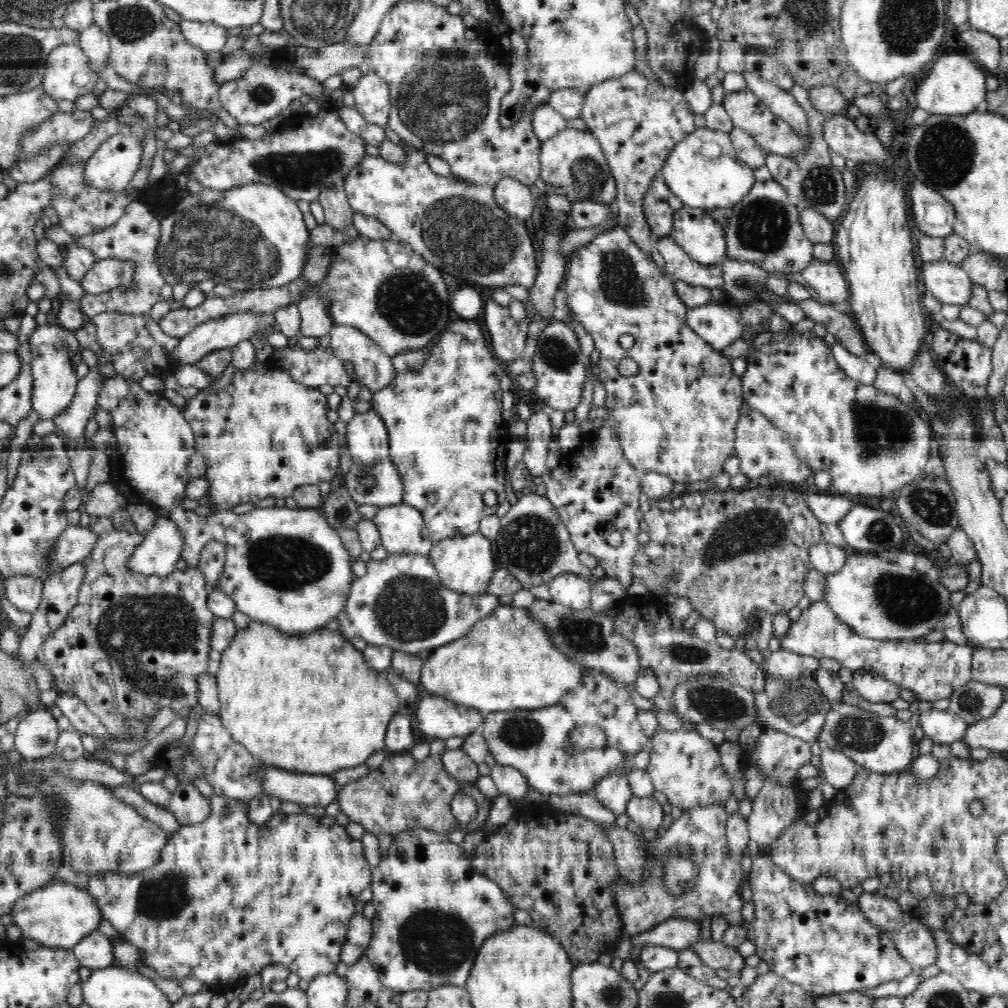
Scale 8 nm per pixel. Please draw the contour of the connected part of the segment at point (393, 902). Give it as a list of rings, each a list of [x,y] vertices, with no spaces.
[[[416,828],[396,834],[388,848],[388,856],[372,869],[370,884],[376,914],[370,920],[373,932],[364,952],[380,976],[380,983],[400,994],[412,990],[428,993],[442,984],[465,987],[484,942],[497,932],[515,926],[516,907],[498,884],[474,869],[462,845],[451,842],[447,833]]]

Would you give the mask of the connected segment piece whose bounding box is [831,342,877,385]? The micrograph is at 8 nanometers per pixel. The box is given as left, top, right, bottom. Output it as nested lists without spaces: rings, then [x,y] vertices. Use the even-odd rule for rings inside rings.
[[[839,342],[832,344],[831,351],[847,376],[865,385],[875,384],[877,363],[874,360],[850,353]]]

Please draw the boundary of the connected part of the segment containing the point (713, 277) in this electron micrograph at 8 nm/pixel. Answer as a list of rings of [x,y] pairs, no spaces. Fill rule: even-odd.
[[[670,236],[656,240],[658,251],[666,261],[664,271],[669,277],[690,286],[704,288],[722,288],[724,284],[721,263],[716,265],[700,265],[688,257],[681,246],[678,246]]]

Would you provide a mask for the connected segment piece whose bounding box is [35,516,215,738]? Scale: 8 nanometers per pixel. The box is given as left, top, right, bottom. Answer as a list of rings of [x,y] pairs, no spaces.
[[[129,516],[129,522],[122,531],[116,531],[108,518],[88,518],[88,528],[98,535],[98,542],[90,554],[80,560],[86,568],[78,604],[70,610],[66,622],[44,640],[35,660],[50,669],[58,692],[75,694],[83,700],[115,738],[120,738],[125,732],[124,720],[146,720],[148,716],[156,716],[162,708],[172,708],[176,719],[187,721],[190,710],[198,706],[198,674],[208,672],[208,652],[211,650],[210,634],[215,616],[208,608],[206,579],[196,566],[187,566],[183,571],[176,569],[166,576],[132,572],[127,567],[127,560],[144,538],[138,533],[132,518]]]

